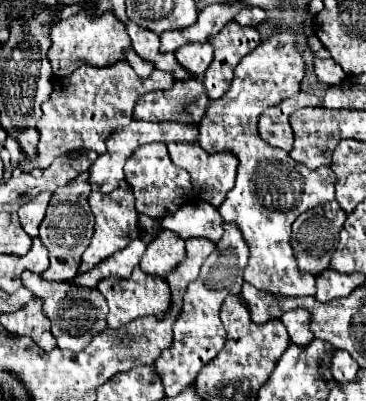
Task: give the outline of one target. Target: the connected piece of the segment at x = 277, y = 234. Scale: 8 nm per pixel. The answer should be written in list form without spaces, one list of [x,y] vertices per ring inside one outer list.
[[[289,31],[273,35],[239,61],[231,89],[221,99],[209,101],[207,111],[199,123],[199,145],[207,153],[233,153],[239,159],[235,187],[221,203],[219,213],[223,211],[225,223],[239,227],[249,247],[245,281],[257,289],[287,297],[305,297],[313,295],[315,291],[315,277],[301,273],[291,259],[291,223],[303,211],[317,207],[319,203],[333,201],[337,177],[329,165],[309,169],[307,165],[293,161],[287,151],[271,147],[261,139],[257,126],[259,117],[267,107],[275,107],[283,99],[299,93],[303,75],[305,65],[293,47],[293,35]]]

